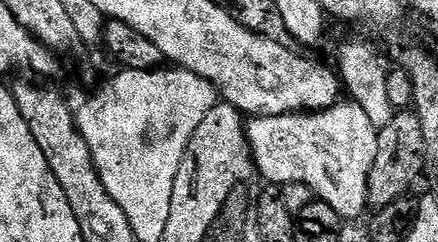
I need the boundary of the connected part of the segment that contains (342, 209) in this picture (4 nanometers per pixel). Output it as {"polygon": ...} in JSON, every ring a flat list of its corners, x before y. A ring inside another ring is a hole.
{"polygon":[[342,99,330,109,254,117,247,125,249,152,266,182,306,184,342,219,359,216,369,205,369,176,377,154,378,132,352,99]]}

